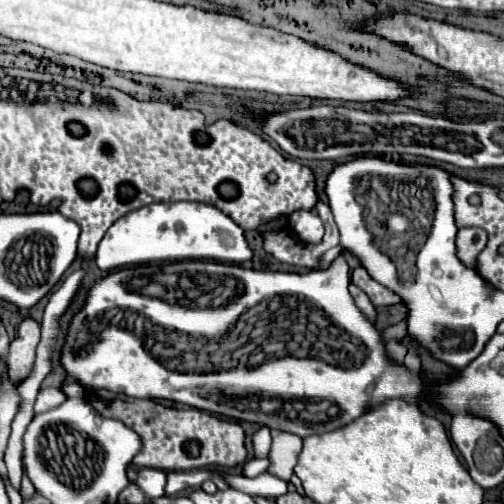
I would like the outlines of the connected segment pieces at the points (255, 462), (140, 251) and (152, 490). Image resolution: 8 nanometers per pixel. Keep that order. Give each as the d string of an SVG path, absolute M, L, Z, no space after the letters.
M254 458L245 463L245 467L243 467L243 475L245 475L245 477L257 477L257 475L265 473L265 471L269 469L269 465L271 465L271 461L269 461L268 458Z
M153 203L131 211L117 219L97 249L97 267L113 271L125 265L153 261L213 259L225 263L245 263L253 259L253 251L245 241L245 231L223 211L207 203Z
M139 469L139 487L145 489L145 495L151 497L161 497L165 495L165 485L167 485L167 473L157 471L157 469Z

